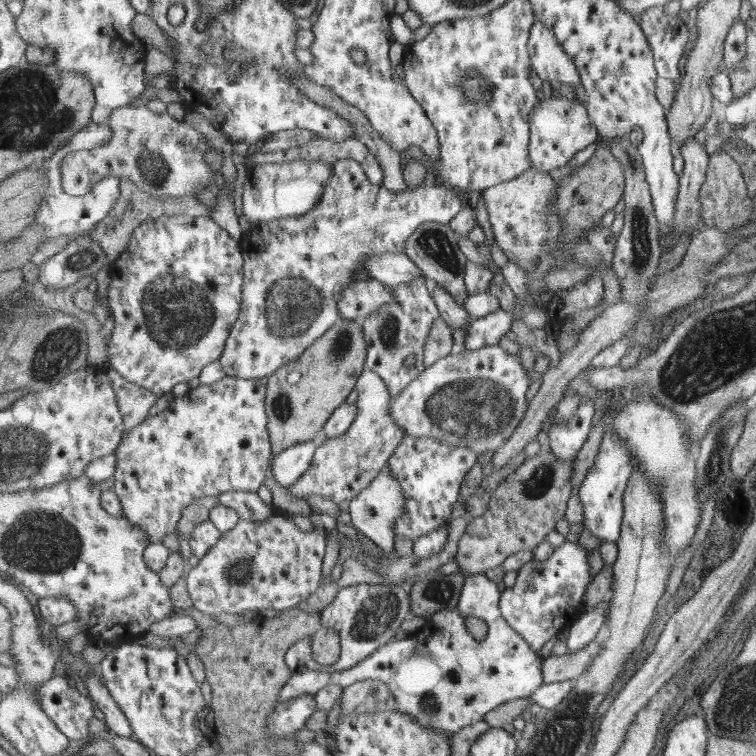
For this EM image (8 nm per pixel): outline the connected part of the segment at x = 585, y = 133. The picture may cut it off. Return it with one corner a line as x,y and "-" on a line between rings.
550,96
541,100
531,116
531,141
529,142
529,155
533,167
539,171
549,172
553,168
561,168
569,160
585,150
587,146
601,141
599,130
593,124
585,103
569,100
569,98

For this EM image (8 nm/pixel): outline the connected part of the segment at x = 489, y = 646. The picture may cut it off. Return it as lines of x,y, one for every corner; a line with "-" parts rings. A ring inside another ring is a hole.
485,573
467,575
457,608
437,611
410,633
408,638
401,639
399,642
389,641
353,668
337,673
324,672
320,668
315,668
304,674
292,674
287,685
279,692
277,701
282,703
305,694
315,695
331,683
344,688
363,680
377,680
389,685
399,710
409,713
415,723
421,723
429,729
441,729
447,735
453,736
467,725
485,720
485,715
499,705
532,695
545,683
542,672
543,659
535,652
535,648
505,620
501,610
502,596
497,582
489,580
-
467,616
481,618
488,625
488,632
483,640
477,640
467,630
467,622
465,622

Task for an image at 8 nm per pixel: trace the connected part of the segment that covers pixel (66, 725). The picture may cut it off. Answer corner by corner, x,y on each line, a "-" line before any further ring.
54,676
37,690
37,699
49,717
75,744
87,740
91,734
87,724
93,718
95,709
93,700
87,694
71,687
67,678

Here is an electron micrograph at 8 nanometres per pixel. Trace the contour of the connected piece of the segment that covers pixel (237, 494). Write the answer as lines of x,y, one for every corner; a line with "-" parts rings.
245,490
227,491
219,496
220,504
234,508
241,518
249,520
251,525
261,523
261,520
269,520
275,516
275,508
268,506
259,498
256,492
245,492

